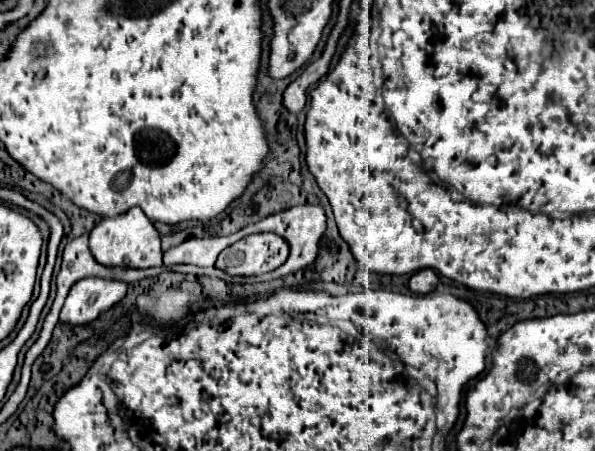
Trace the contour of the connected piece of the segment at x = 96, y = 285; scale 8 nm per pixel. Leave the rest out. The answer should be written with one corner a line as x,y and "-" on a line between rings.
88,277
78,281
60,311
60,321
68,325
92,323
98,315
106,313
126,295
126,283
104,281
100,277

